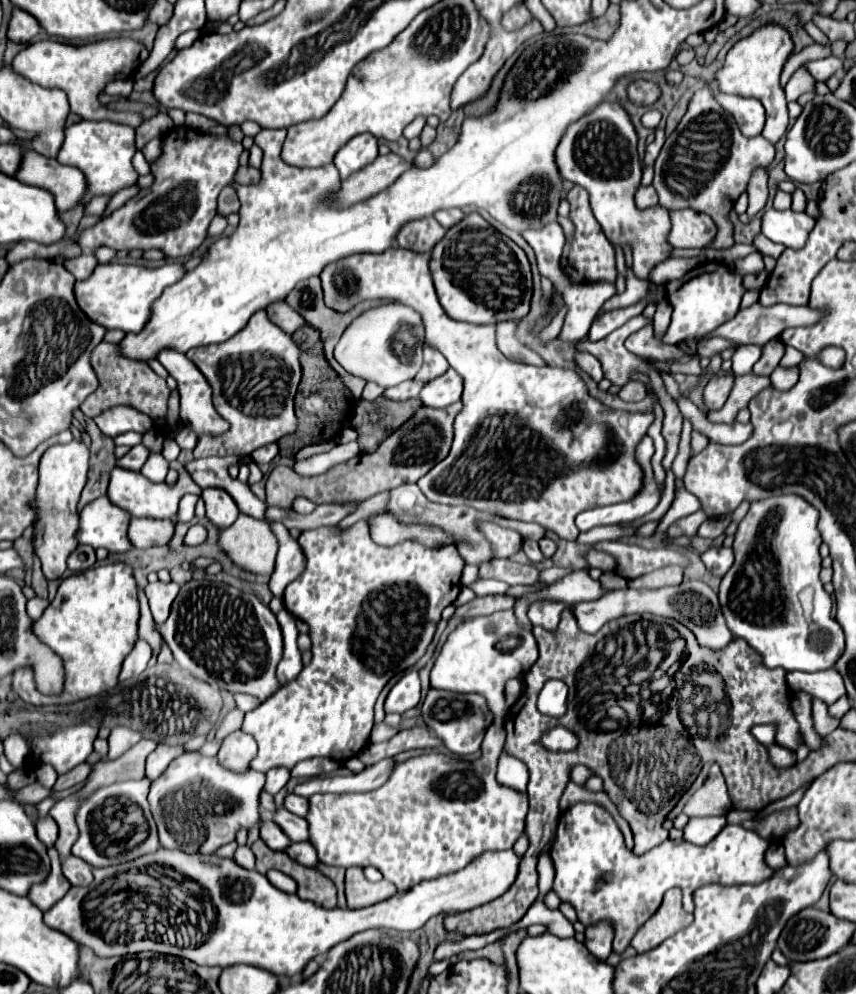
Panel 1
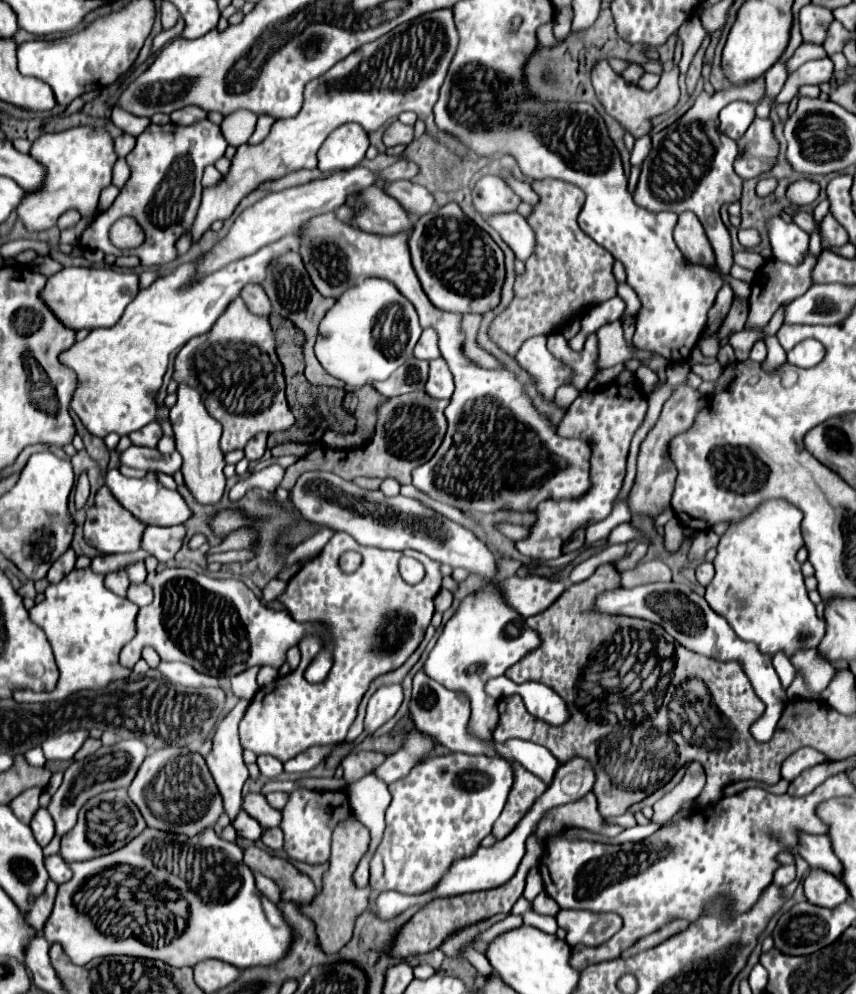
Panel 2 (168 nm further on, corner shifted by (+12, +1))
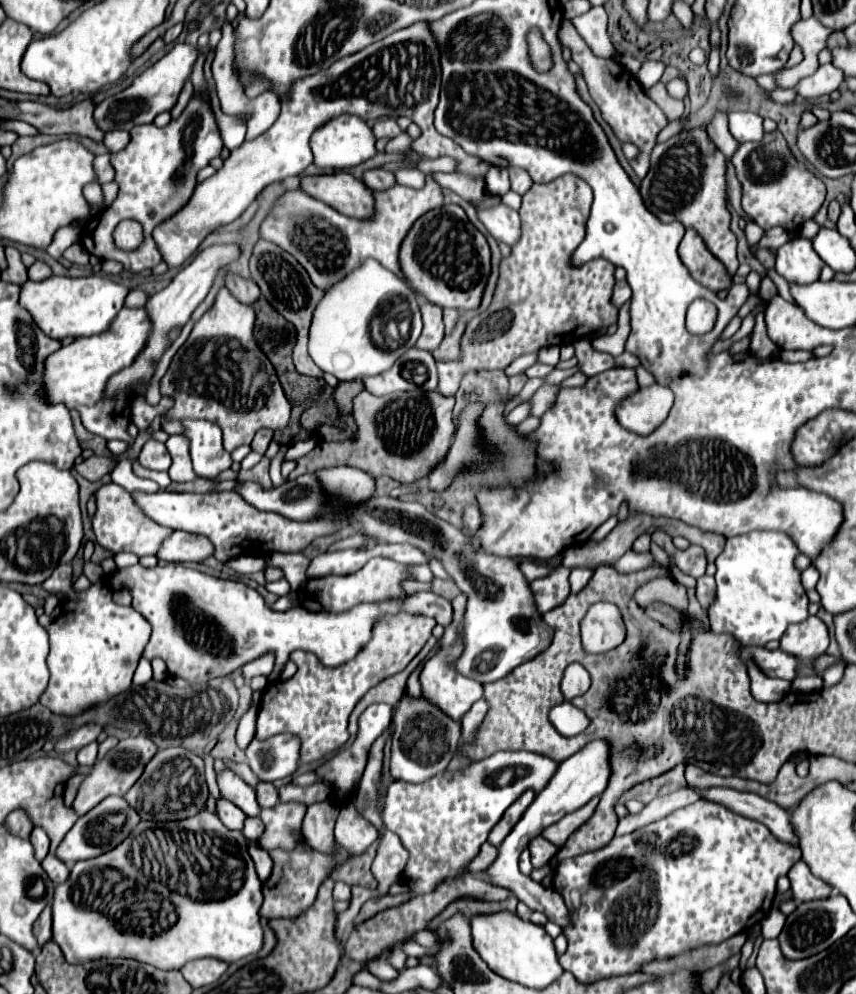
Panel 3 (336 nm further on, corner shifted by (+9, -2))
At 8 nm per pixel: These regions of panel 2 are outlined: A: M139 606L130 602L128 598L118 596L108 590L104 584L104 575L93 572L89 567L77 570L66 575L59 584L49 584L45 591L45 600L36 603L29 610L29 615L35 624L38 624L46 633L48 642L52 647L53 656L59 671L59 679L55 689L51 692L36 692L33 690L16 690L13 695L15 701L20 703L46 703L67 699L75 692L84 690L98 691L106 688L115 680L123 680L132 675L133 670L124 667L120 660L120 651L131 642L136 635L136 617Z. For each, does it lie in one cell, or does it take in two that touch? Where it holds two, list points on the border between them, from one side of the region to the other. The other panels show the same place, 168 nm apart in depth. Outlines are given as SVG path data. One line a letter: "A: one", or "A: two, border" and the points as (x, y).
A: one

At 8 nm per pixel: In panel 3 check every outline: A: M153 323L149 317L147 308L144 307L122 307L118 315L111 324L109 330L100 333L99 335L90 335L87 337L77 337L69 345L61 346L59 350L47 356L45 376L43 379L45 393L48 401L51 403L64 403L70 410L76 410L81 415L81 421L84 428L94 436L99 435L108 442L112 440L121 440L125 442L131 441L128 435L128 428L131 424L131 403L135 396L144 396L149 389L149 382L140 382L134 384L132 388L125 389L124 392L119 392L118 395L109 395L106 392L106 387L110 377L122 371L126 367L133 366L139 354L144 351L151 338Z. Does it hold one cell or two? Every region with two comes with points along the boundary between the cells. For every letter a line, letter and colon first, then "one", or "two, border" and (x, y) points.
A: one

